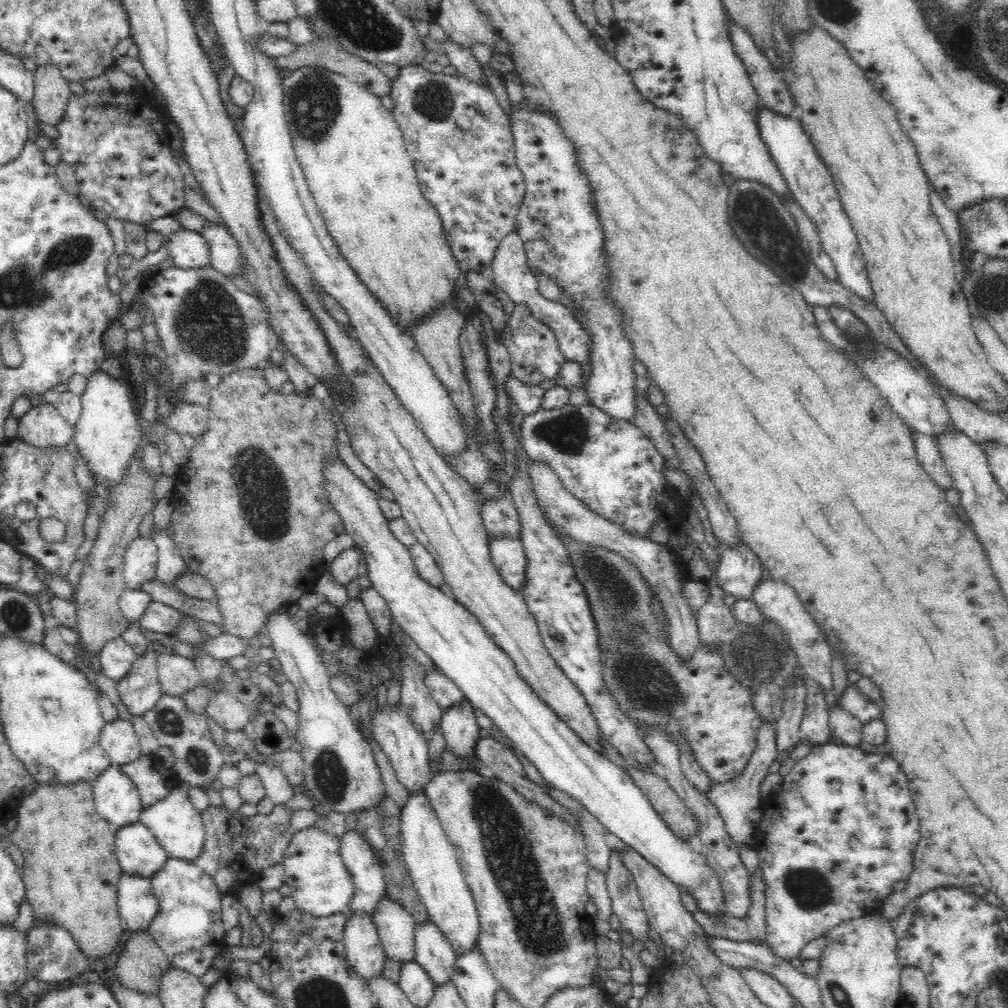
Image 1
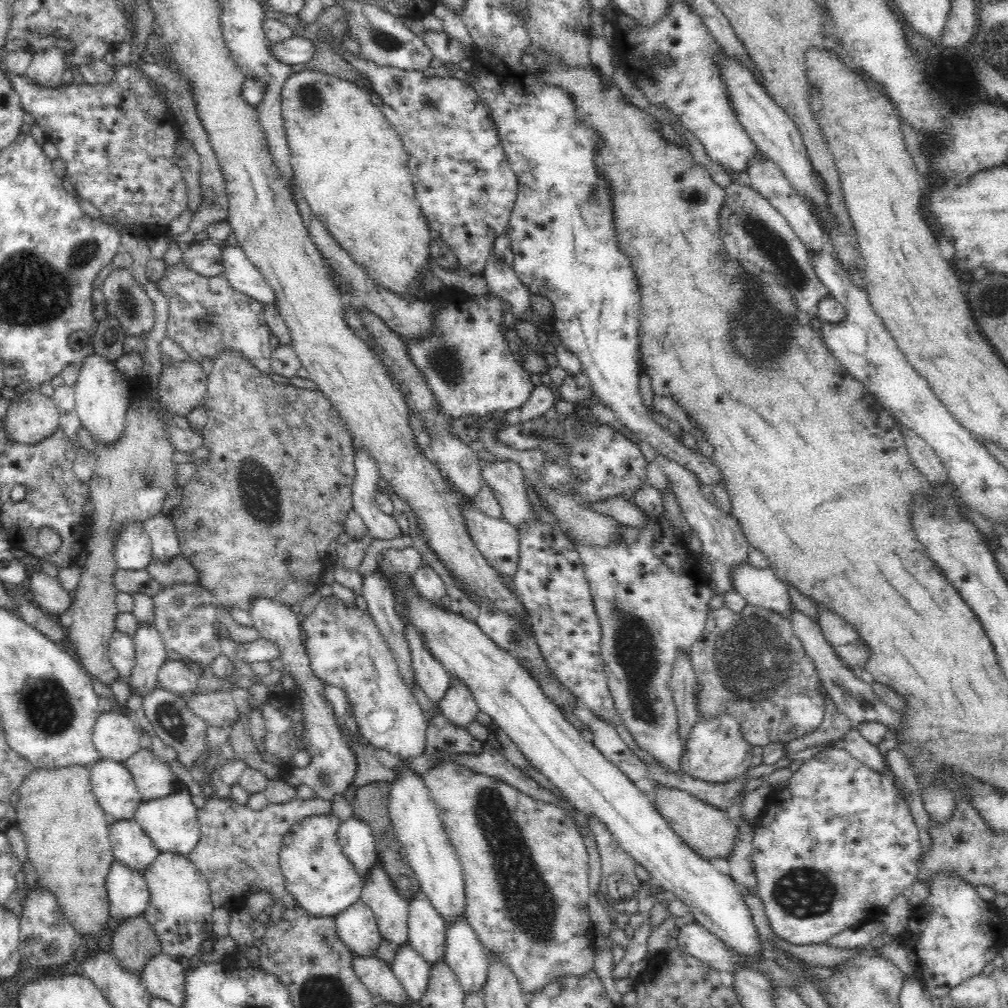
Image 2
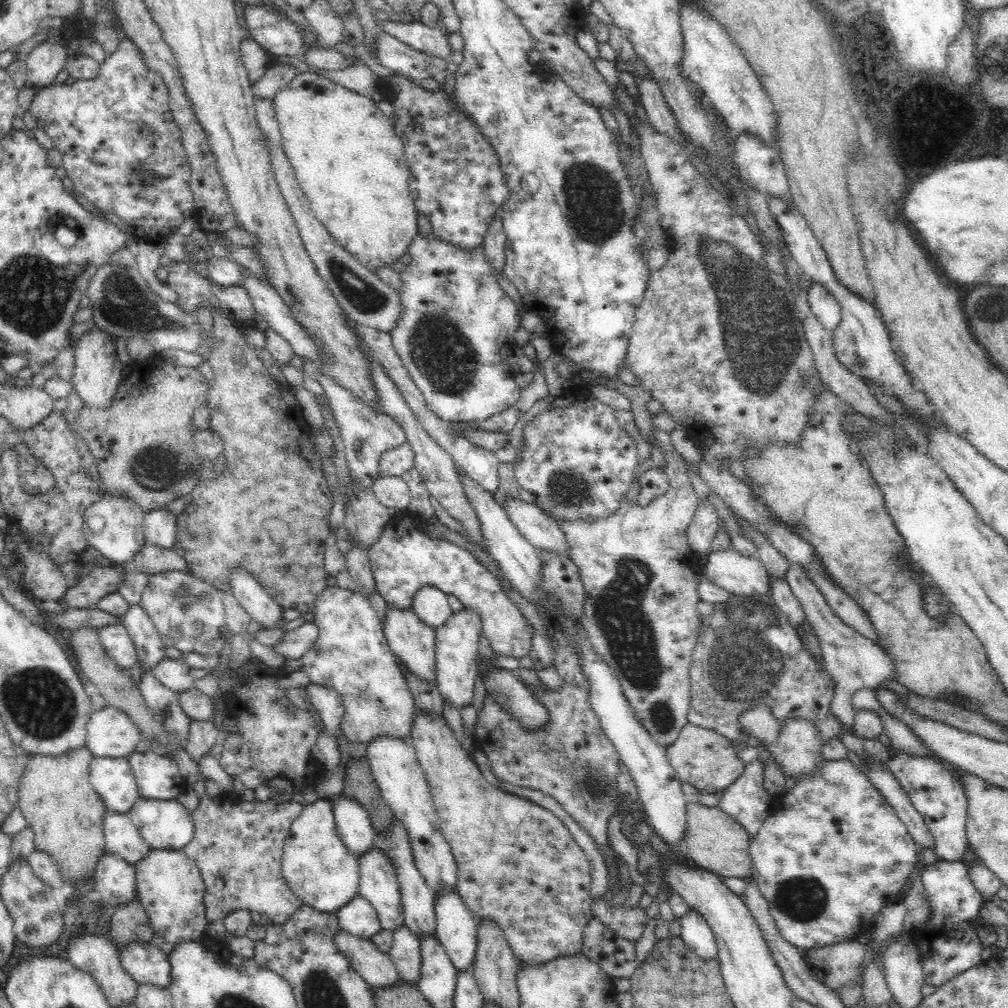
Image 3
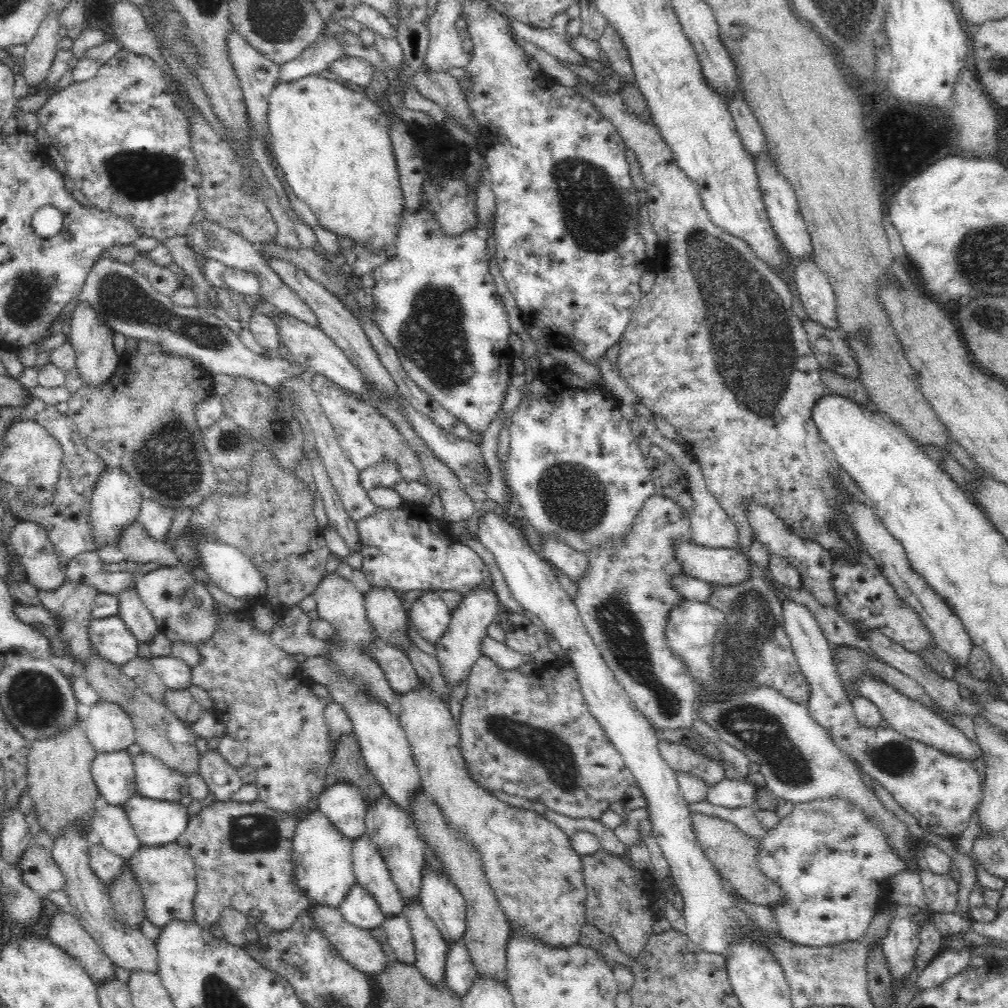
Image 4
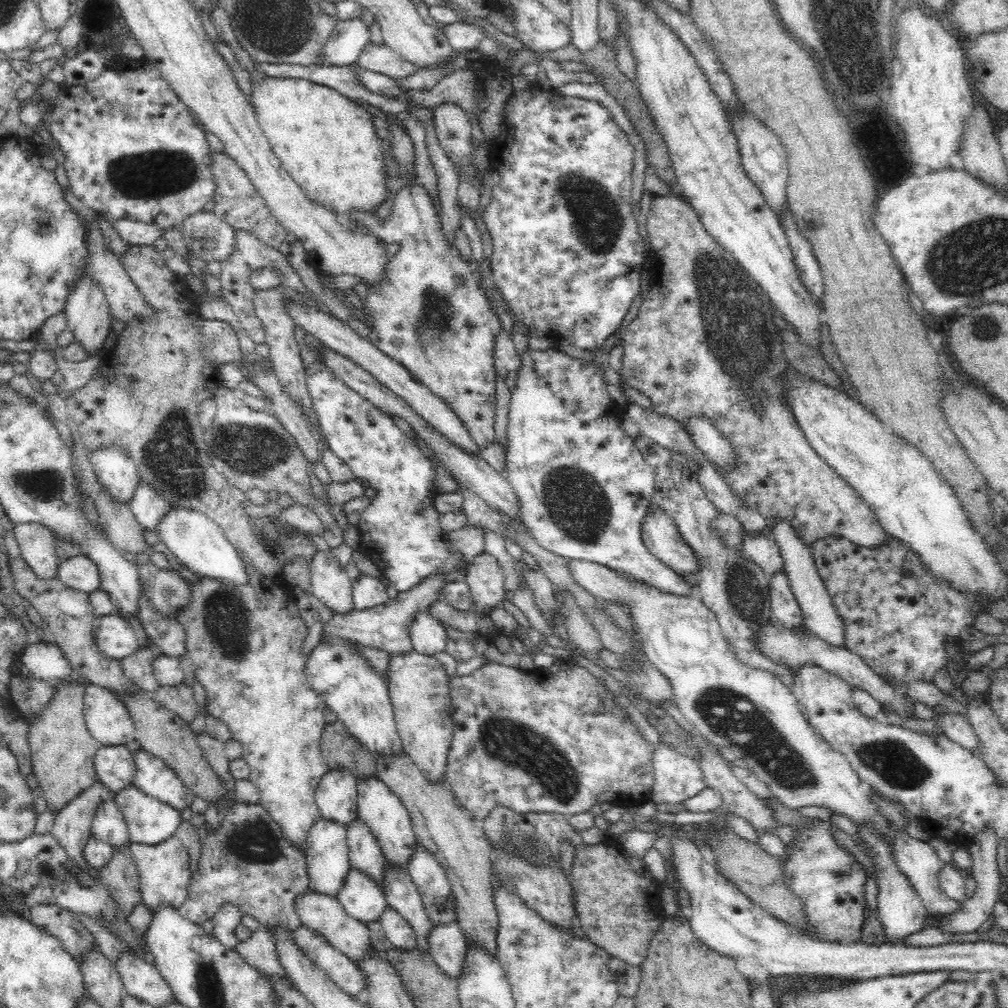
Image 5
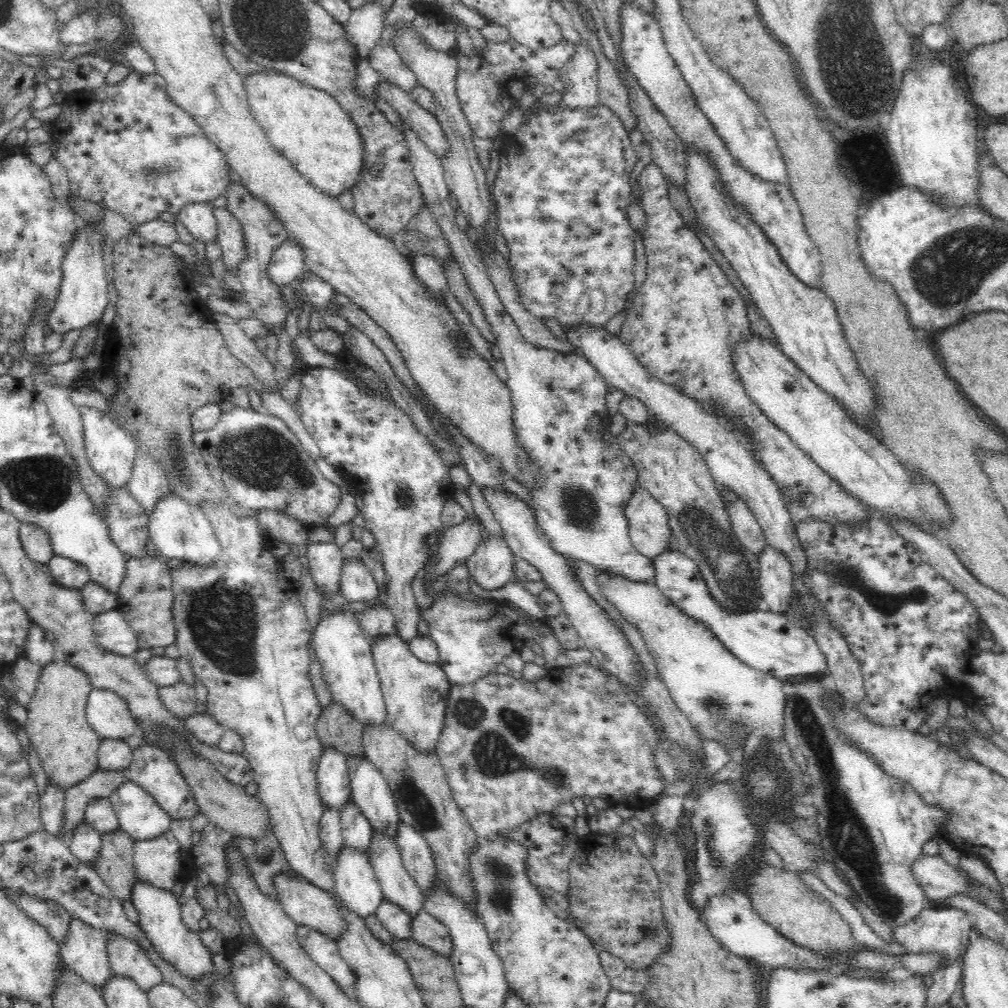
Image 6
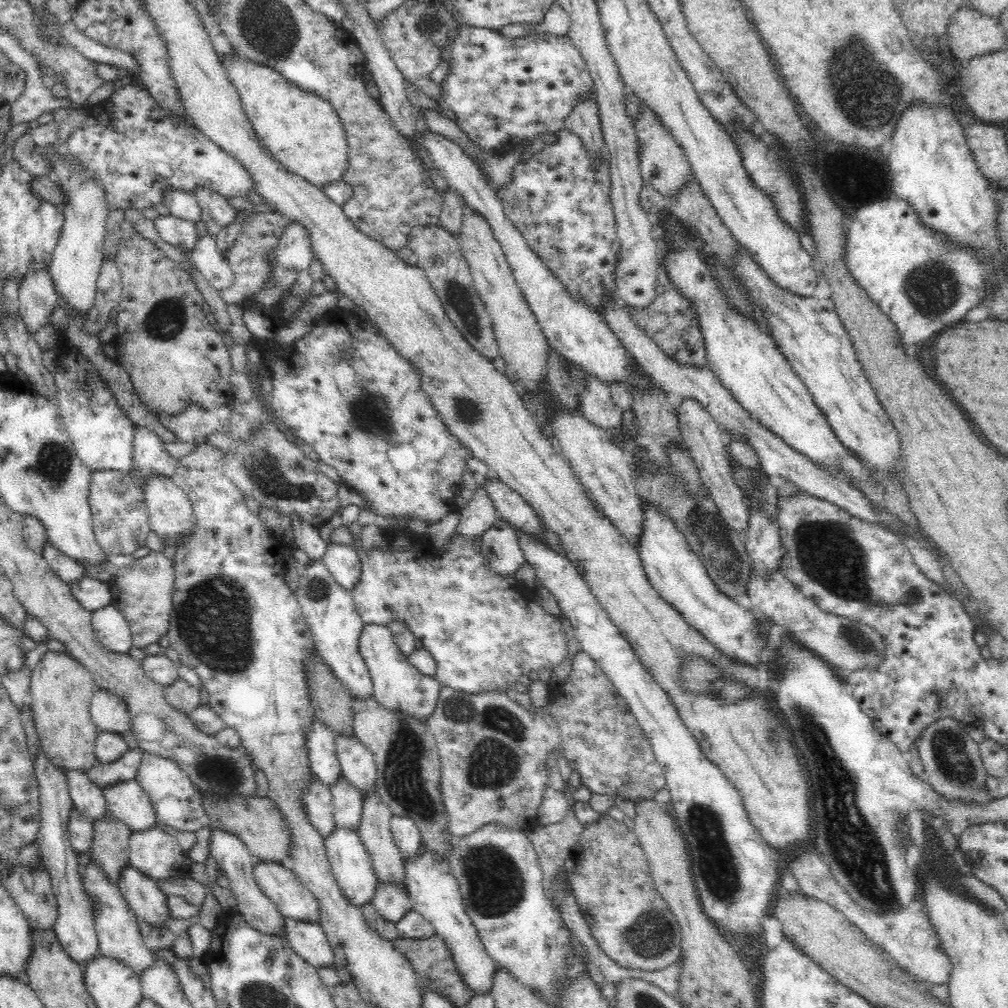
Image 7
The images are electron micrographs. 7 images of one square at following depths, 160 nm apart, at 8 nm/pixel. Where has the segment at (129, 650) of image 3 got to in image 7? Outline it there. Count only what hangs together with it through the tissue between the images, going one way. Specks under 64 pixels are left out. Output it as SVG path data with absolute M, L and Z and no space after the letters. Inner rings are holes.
M114 605L92 611L91 625L103 647L115 653L127 654L132 648L132 635L126 617Z

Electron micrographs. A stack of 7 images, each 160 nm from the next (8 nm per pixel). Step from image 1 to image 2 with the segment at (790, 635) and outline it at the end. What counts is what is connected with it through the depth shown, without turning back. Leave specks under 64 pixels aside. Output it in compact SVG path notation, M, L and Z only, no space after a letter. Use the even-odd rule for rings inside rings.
M742 562L730 568L732 590L740 593L747 604L769 608L782 616L790 616L790 597L786 583L780 580L768 566L756 568L748 562ZM824 690L822 693L825 697L825 713L822 722L805 736L783 744L785 756L806 756L816 749L822 749L824 745L831 742L838 742L840 745L846 733L852 728L850 719L837 709L831 696L826 694Z

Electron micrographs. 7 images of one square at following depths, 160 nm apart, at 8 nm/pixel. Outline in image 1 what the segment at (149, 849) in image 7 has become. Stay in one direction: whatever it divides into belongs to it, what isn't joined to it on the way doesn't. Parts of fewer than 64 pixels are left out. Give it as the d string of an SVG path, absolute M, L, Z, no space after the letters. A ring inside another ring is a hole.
M168 858L150 880L152 892L158 899L158 912L150 920L147 931L164 951L171 966L181 968L197 977L202 976L210 968L210 964L214 963L215 957L228 947L224 943L226 931L222 926L221 898L214 880L191 861L178 858Z

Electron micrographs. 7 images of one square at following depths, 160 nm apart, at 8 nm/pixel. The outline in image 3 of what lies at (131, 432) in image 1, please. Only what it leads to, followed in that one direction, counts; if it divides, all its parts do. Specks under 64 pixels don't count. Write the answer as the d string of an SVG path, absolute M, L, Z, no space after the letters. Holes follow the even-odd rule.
M92 328L77 341L75 349L75 366L70 382L76 393L82 398L86 407L106 409L114 399L122 376L122 365L116 353L115 338L100 328Z

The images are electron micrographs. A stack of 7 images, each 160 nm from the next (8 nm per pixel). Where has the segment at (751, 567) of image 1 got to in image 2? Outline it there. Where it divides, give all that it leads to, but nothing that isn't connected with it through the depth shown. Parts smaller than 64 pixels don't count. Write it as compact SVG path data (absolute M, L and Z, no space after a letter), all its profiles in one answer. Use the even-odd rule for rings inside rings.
M658 455L657 460L662 466L667 479L672 482L672 488L682 509L683 516L690 528L694 528L694 531L698 533L698 537L703 544L703 550L700 552L701 560L708 561L712 565L712 572L706 575L706 584L718 595L732 591L730 568L734 568L742 562L748 562L748 548L751 548L751 544L741 530L739 521L730 515L724 514L701 493L702 486L692 471L684 469L684 467L664 457L664 455Z

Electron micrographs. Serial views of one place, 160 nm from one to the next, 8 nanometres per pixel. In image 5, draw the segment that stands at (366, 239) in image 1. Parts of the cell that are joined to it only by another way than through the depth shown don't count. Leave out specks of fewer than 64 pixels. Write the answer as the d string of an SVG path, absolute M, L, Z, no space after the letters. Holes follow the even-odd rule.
M262 78L253 83L248 97L275 155L312 200L329 206L340 217L352 210L370 213L380 200L386 200L388 187L382 163L382 141L374 134L371 111L367 107L328 86L302 78Z

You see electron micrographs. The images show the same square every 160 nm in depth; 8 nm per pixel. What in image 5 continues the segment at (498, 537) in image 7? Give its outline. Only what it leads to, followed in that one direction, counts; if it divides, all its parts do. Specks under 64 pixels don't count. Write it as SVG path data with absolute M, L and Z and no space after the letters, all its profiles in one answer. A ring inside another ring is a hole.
M481 552L468 564L465 575L470 587L472 600L477 604L475 612L488 612L501 605L504 598L504 574L494 555Z

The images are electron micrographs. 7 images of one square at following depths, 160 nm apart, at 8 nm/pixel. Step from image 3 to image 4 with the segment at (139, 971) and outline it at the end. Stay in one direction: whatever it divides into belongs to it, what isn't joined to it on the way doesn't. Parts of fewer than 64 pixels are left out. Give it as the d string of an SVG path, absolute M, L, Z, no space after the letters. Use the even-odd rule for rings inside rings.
M68 824L62 832L54 837L51 853L58 863L62 875L66 877L65 894L69 898L68 912L74 915L86 932L100 945L100 948L115 961L118 966L126 970L143 970L156 972L158 957L156 957L156 943L144 936L139 928L124 925L115 915L113 904L106 884L102 883L90 866L88 834L90 828L85 824Z

